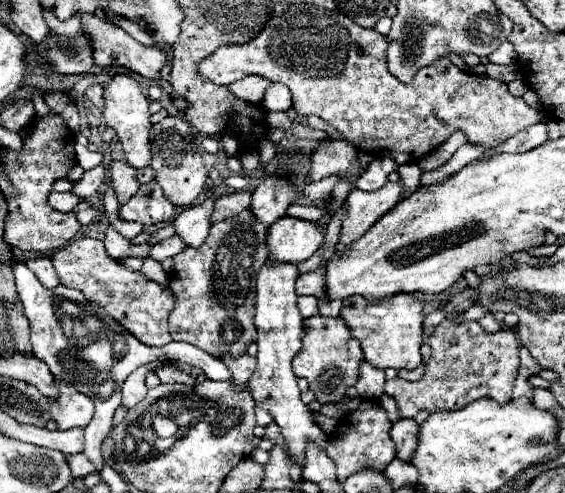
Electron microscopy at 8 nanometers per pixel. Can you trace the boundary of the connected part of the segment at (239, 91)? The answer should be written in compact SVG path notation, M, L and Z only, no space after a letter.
M250 74L250 76L246 76L238 82L232 82L230 92L234 92L234 96L238 96L238 98L250 102L250 104L258 104L258 102L262 102L264 92L270 84L272 84L270 80L256 76L256 74Z

